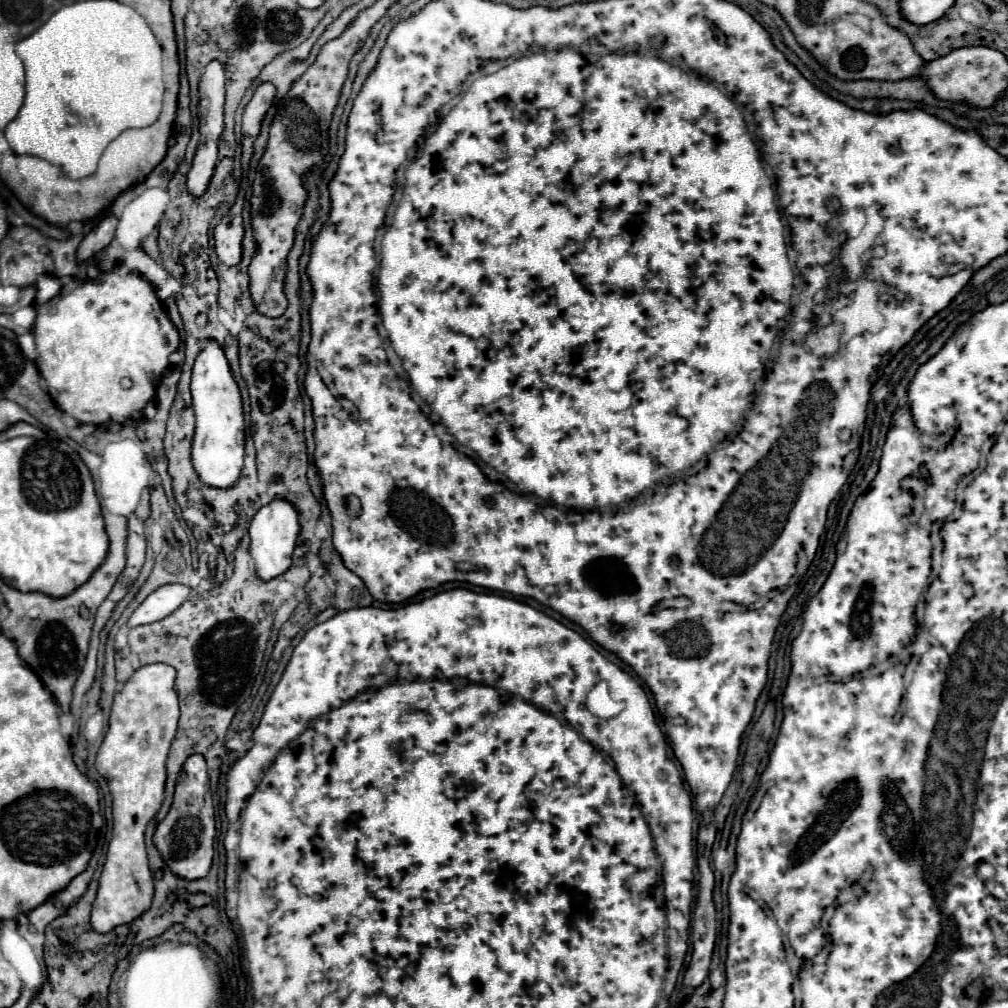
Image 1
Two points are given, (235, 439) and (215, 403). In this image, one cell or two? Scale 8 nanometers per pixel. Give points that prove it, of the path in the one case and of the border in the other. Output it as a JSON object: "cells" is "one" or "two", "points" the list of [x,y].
{"cells":"one","points":[[219,425]]}

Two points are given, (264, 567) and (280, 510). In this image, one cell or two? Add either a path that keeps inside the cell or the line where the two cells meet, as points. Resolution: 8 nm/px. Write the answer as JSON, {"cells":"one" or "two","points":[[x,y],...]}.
{"cells":"one","points":[[269,539]]}

